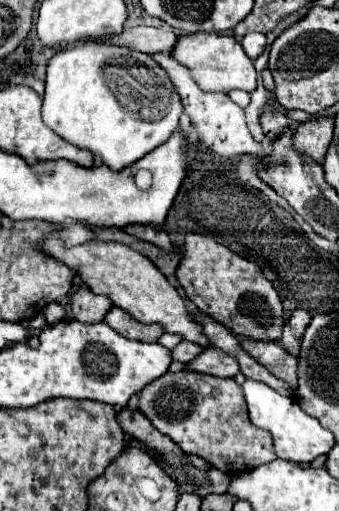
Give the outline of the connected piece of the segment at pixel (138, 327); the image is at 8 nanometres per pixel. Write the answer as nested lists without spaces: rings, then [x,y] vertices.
[[[113,307],[113,309],[109,311],[109,315],[105,317],[105,323],[107,323],[109,327],[113,327],[117,333],[121,333],[123,337],[127,337],[127,339],[149,341],[149,343],[151,343],[151,341],[157,341],[157,339],[165,333],[165,329],[163,329],[161,325],[157,325],[157,323],[145,325],[145,323],[133,319],[129,313],[125,313],[125,311],[119,309],[119,307]]]

